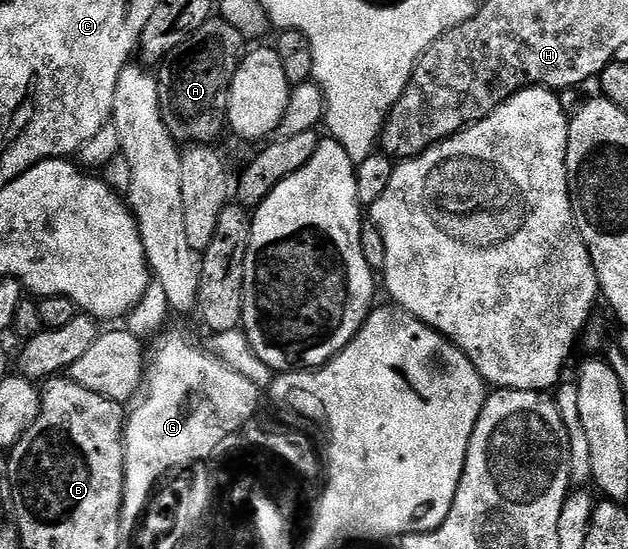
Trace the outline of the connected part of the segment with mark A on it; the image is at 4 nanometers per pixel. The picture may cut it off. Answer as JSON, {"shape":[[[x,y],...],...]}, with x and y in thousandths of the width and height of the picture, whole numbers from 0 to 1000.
{"shape":[[[349,29],[331,35],[322,51],[315,51],[277,95],[261,107],[252,128],[255,146],[255,195],[258,219],[274,250],[287,262],[338,262],[355,237],[360,237],[360,209],[366,182],[366,153],[373,131],[379,131],[382,111],[392,97],[392,71],[368,44]]]}

